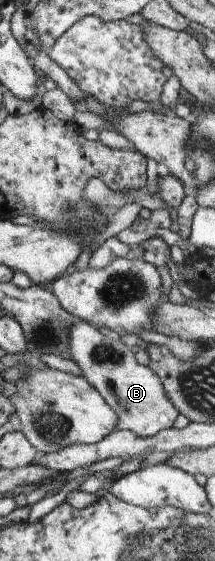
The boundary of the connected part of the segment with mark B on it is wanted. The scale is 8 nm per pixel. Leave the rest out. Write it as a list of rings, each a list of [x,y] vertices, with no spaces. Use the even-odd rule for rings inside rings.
[[[80,320],[70,326],[70,344],[72,360],[82,371],[82,376],[92,384],[102,399],[116,412],[114,431],[128,430],[142,438],[154,436],[162,430],[172,428],[178,418],[178,410],[168,400],[162,382],[149,367],[138,364],[132,347],[109,333]]]

